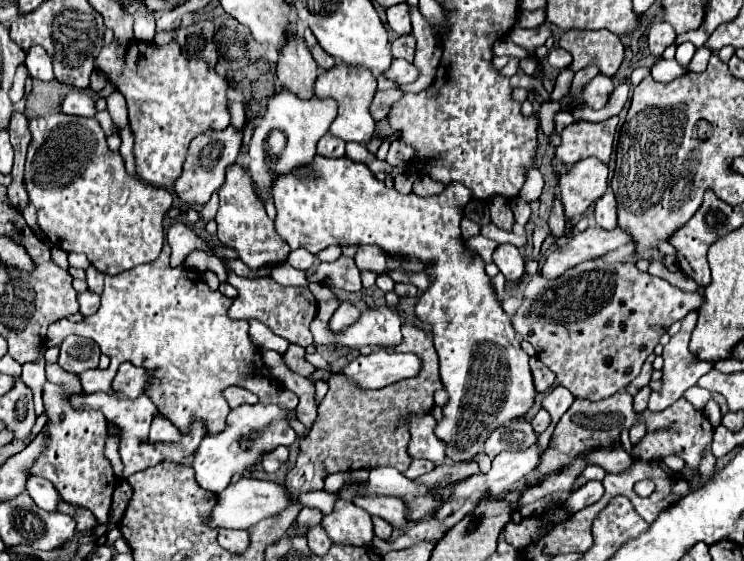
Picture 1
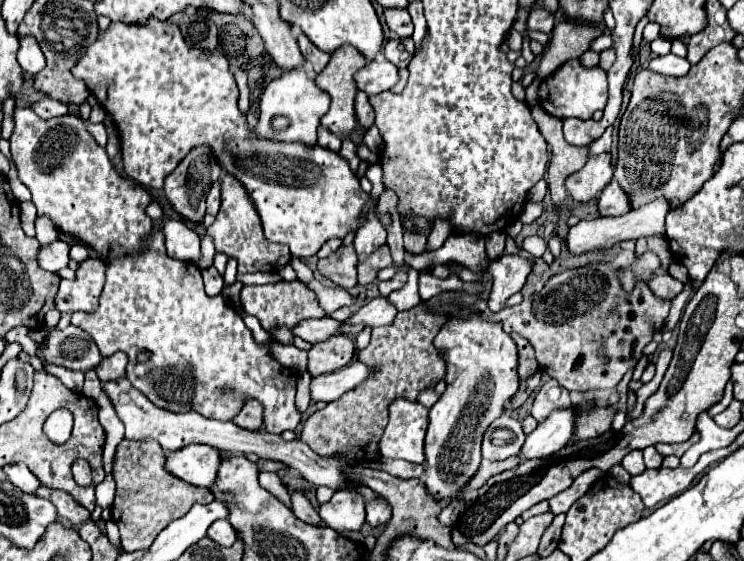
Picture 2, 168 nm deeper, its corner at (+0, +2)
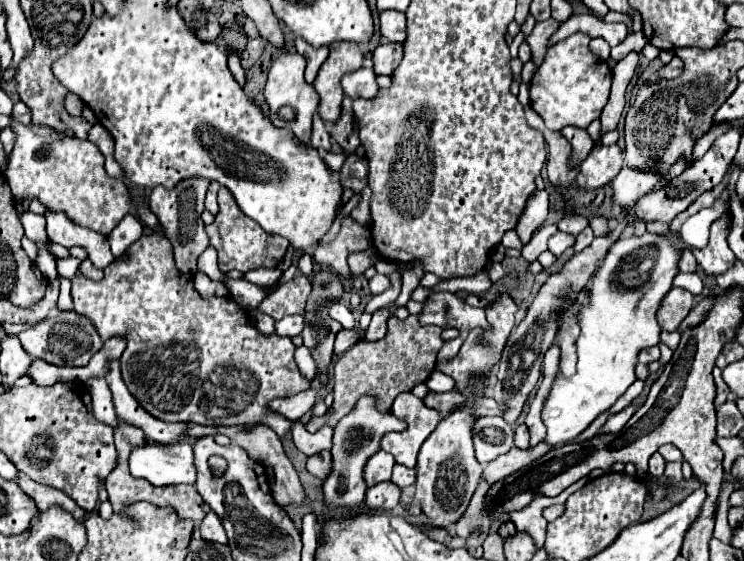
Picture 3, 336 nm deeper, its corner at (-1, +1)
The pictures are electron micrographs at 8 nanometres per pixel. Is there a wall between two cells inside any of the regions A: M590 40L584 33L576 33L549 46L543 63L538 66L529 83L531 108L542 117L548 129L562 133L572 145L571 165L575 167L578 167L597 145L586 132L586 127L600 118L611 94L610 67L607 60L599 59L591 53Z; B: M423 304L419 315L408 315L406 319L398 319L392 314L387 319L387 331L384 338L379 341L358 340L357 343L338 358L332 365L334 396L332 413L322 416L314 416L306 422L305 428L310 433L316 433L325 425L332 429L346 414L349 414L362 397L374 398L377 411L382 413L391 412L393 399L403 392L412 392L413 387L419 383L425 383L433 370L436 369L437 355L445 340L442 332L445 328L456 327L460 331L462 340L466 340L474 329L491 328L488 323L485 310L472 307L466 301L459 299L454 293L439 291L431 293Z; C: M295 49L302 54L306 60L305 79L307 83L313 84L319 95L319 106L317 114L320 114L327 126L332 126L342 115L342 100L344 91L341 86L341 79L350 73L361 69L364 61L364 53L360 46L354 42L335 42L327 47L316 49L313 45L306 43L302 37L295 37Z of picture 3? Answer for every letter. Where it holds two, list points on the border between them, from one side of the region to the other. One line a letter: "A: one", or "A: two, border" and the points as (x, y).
A: two, border (585, 128), (567, 125), (560, 131)
B: two, border (419, 315), (418, 321), (420, 323), (436, 324), (444, 328)
C: two, border (329, 46), (326, 60), (319, 68), (313, 84)

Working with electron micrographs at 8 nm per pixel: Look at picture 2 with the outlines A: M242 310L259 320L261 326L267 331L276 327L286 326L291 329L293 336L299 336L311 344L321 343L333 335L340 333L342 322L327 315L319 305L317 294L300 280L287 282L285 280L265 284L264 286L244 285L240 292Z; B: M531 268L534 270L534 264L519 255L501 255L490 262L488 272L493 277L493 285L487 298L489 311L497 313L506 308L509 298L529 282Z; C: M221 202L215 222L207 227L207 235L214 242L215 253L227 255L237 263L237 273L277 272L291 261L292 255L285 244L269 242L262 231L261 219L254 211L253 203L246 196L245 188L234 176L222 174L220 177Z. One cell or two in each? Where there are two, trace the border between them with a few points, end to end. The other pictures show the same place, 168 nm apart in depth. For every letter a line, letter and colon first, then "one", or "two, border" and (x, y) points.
A: two, border (327, 315), (301, 319), (290, 328)
B: one
C: one

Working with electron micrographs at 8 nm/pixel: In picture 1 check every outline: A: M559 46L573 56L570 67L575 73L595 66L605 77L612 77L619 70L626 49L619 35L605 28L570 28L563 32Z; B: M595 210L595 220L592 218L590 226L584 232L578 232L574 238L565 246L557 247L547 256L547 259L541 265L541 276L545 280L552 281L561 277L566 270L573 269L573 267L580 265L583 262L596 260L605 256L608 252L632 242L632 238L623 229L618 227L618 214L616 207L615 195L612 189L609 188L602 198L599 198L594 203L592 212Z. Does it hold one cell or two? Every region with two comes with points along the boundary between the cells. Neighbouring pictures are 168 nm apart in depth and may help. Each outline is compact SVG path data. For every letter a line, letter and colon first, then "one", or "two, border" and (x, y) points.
A: one
B: two, border (592, 223), (608, 230), (617, 227)

